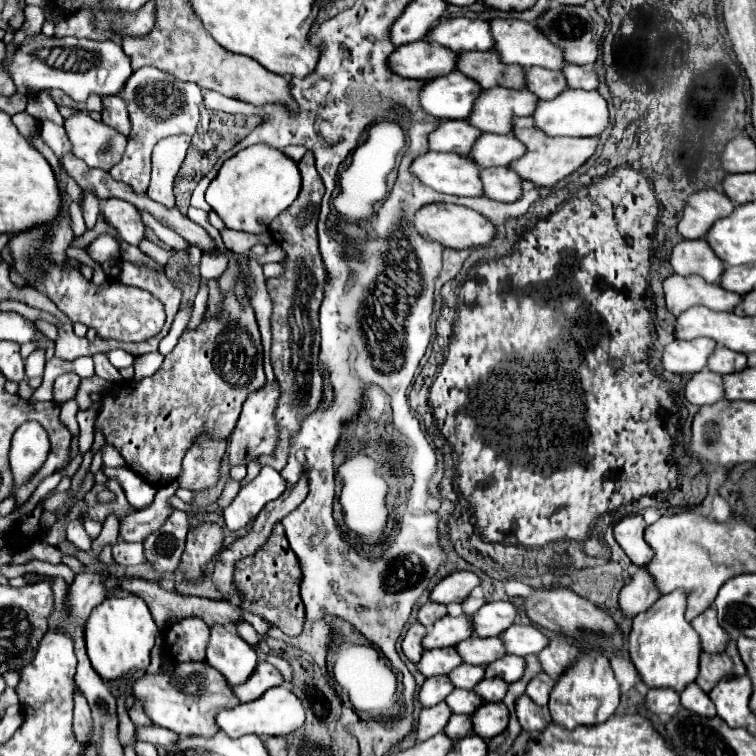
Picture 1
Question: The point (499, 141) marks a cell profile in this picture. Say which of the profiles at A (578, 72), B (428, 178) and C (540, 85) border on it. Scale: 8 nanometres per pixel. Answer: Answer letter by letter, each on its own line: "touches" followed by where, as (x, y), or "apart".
A: apart
B: touches (474, 161)
C: apart

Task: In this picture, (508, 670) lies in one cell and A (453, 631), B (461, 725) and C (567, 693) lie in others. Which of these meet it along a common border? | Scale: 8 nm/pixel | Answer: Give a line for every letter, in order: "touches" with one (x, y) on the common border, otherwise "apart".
A: apart
B: apart
C: apart

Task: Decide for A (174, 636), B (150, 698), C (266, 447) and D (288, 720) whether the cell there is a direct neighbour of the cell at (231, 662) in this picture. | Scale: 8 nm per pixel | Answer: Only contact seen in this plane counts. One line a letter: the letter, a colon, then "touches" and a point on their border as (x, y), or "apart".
A: touches (206, 643)
B: touches (219, 671)
C: apart
D: apart

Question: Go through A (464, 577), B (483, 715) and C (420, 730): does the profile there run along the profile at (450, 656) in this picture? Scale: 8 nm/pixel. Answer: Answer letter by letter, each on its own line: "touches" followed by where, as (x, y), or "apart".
A: apart
B: apart
C: apart

